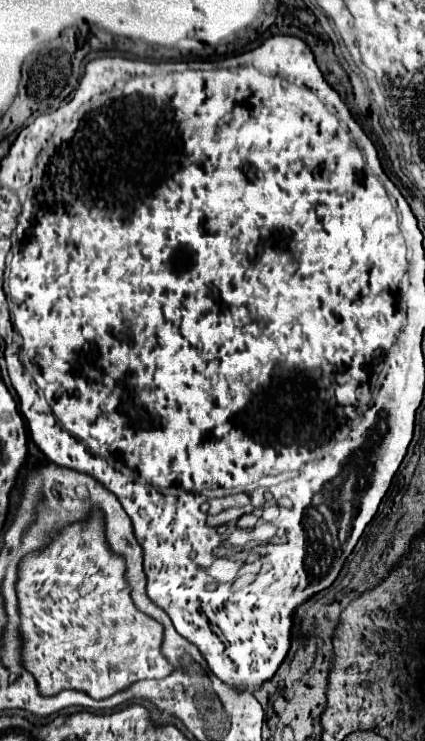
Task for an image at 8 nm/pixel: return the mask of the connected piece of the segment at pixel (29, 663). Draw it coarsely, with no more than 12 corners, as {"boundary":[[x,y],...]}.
{"boundary":[[104,513],[22,557],[22,667],[106,699],[174,667]]}

